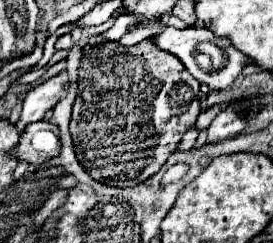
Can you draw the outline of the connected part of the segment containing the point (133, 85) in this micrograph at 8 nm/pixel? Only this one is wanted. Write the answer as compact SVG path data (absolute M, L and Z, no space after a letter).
M150 39L134 45L134 47L120 47L118 43L102 43L98 47L90 47L88 43L84 45L84 57L82 57L82 67L80 67L80 79L78 79L78 97L76 97L76 103L74 103L74 111L72 111L72 121L70 121L70 135L72 135L72 141L74 141L74 149L76 149L76 155L78 155L78 161L82 163L82 167L86 167L90 161L86 159L94 159L96 165L94 167L88 167L88 169L94 169L94 179L100 181L100 183L106 183L110 187L136 187L140 183L144 183L146 179L154 177L160 167L166 163L166 159L176 151L178 143L182 141L182 135L194 127L196 119L200 115L200 83L186 71L186 67L182 67L182 63L158 49Z

